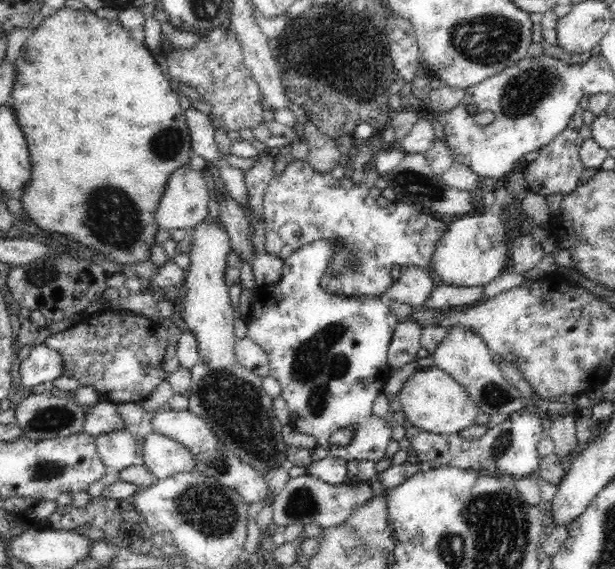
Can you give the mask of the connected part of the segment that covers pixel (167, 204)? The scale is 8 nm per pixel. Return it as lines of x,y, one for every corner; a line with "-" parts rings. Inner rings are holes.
183,165
171,173
159,208
154,214
155,223
163,230
191,229
208,218
211,194
203,181
203,170

